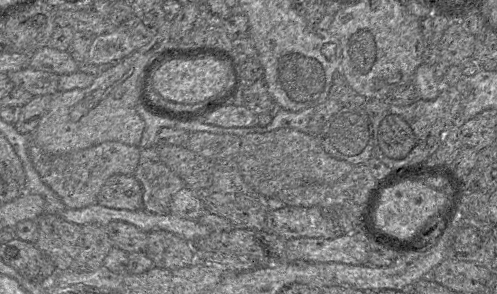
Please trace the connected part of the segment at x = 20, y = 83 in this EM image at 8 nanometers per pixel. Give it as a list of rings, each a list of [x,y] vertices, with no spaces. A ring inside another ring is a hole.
[[[26,67],[7,73],[15,87],[22,88],[32,94],[54,95],[58,91],[59,75]]]

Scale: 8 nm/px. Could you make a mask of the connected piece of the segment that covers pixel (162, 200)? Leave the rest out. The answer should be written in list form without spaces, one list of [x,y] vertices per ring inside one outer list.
[[[141,157],[133,175],[143,187],[143,210],[150,213],[170,213],[173,196],[186,187],[184,181],[161,161]]]

